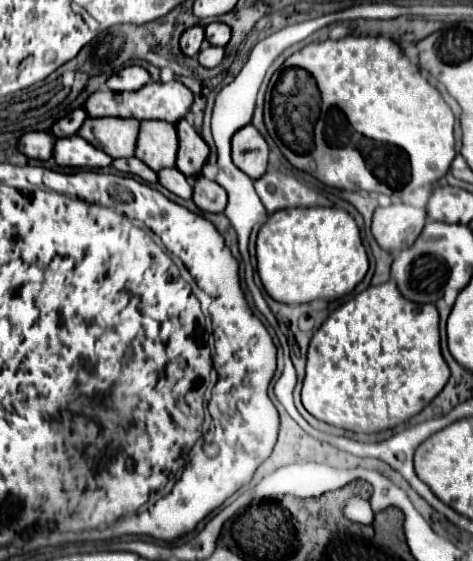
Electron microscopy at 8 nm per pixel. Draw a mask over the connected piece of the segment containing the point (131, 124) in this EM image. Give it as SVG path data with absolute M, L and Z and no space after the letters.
M88 118L80 128L80 136L112 158L132 158L136 152L138 132L140 122L122 118Z

